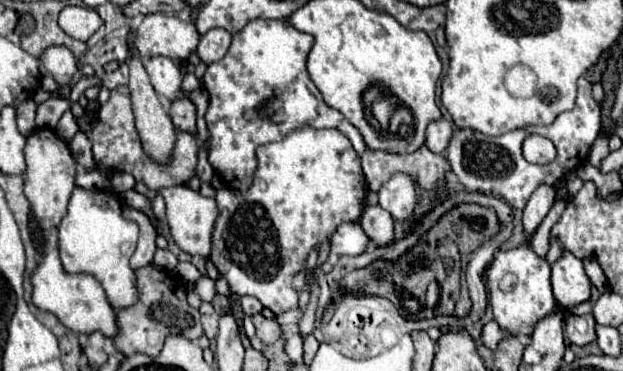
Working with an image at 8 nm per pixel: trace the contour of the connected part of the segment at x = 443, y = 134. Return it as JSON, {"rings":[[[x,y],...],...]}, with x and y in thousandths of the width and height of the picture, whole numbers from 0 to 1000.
{"rings":[[[717,321],[689,332],[685,342],[685,402],[692,412],[711,412],[721,396],[721,380],[727,369],[727,342]]]}

